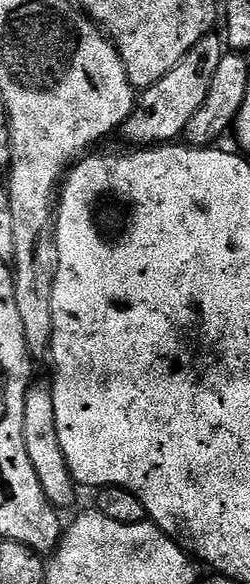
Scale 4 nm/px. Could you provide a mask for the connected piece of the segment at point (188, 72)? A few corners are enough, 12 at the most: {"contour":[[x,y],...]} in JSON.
{"contour":[[203,36],[143,89],[129,145],[179,141],[210,94],[225,41]]}

